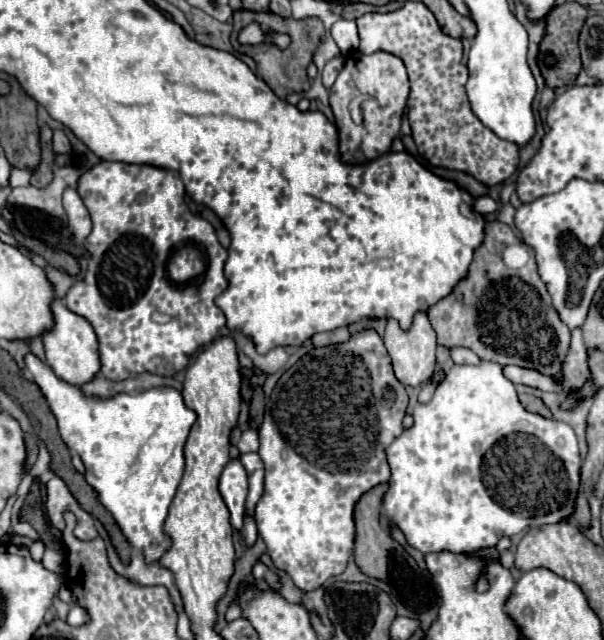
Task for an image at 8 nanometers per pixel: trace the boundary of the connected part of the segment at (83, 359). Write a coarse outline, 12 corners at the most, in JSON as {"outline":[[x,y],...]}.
{"outline":[[61,298],[41,336],[45,360],[65,382],[101,368],[93,326]]}

